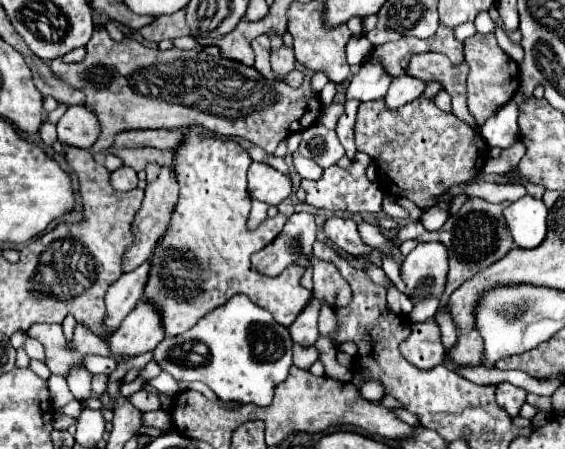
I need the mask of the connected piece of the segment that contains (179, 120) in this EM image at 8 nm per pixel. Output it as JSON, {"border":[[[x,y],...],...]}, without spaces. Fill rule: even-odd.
{"border":[[[97,28],[93,38],[89,40],[89,50],[83,62],[65,64],[61,58],[49,62],[49,68],[69,82],[73,88],[83,90],[87,100],[87,108],[93,110],[101,122],[101,136],[97,144],[91,148],[91,154],[97,154],[109,148],[115,136],[123,130],[143,130],[143,128],[187,128],[201,126],[209,132],[215,132],[225,138],[243,138],[251,144],[263,148],[267,154],[273,154],[277,144],[285,140],[293,132],[303,132],[313,126],[321,116],[321,100],[319,94],[311,90],[311,76],[305,74],[305,80],[299,88],[291,88],[285,82],[275,82],[263,78],[255,68],[249,68],[241,62],[233,62],[221,56],[209,56],[205,50],[155,50],[139,44],[133,38],[125,38],[123,42],[113,42],[107,32]]]}

